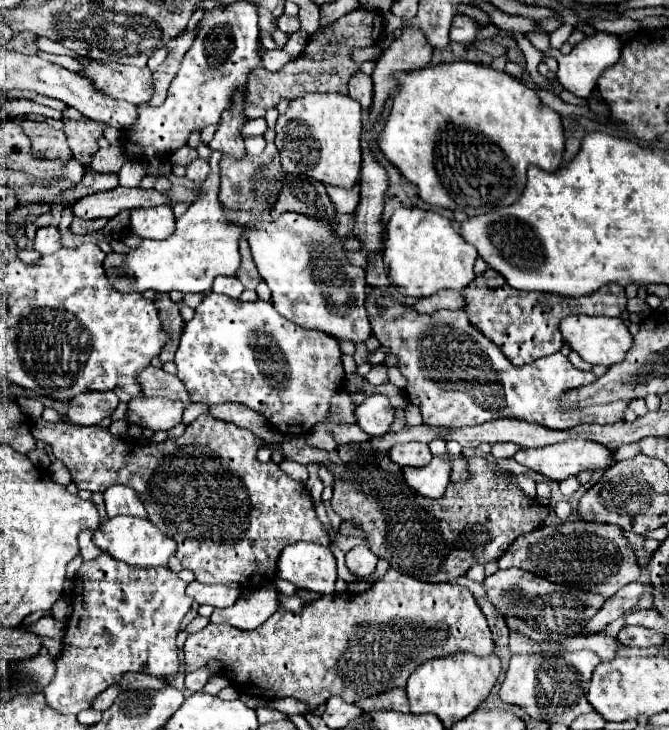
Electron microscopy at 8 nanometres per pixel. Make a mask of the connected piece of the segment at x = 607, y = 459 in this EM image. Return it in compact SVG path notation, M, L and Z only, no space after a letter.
M566 439L562 443L554 443L554 445L546 445L546 447L538 447L538 449L520 449L514 453L514 459L522 465L526 465L528 469L534 469L554 481L564 481L566 477L578 475L580 471L598 471L598 469L606 469L614 463L612 457L612 449L604 447L596 441L586 441L586 439Z

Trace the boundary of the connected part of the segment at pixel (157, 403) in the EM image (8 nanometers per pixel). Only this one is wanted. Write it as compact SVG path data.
M134 397L128 401L126 421L150 431L168 431L182 421L182 403L164 397Z

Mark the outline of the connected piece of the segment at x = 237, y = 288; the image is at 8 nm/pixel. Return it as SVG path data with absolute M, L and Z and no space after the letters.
M218 277L214 281L214 287L212 287L214 293L222 293L222 295L228 295L228 297L234 297L238 299L240 293L244 291L242 283L238 281L238 277Z

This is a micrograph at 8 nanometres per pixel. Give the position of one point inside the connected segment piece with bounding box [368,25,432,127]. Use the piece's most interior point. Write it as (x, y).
(410, 52)

